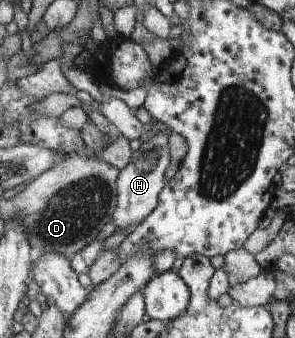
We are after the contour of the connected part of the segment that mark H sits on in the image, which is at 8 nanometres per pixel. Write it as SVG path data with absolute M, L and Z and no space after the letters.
M158 132L133 151L132 161L121 170L118 178L118 205L113 217L116 231L128 225L140 224L158 207L158 197L166 187L166 171L170 167L170 143L168 135Z

